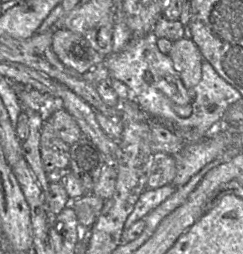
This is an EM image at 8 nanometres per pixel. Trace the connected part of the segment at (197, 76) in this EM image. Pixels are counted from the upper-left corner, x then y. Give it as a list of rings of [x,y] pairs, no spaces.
[[[183,37],[174,41],[168,55],[186,88],[193,88],[200,82],[204,58],[192,38]]]

